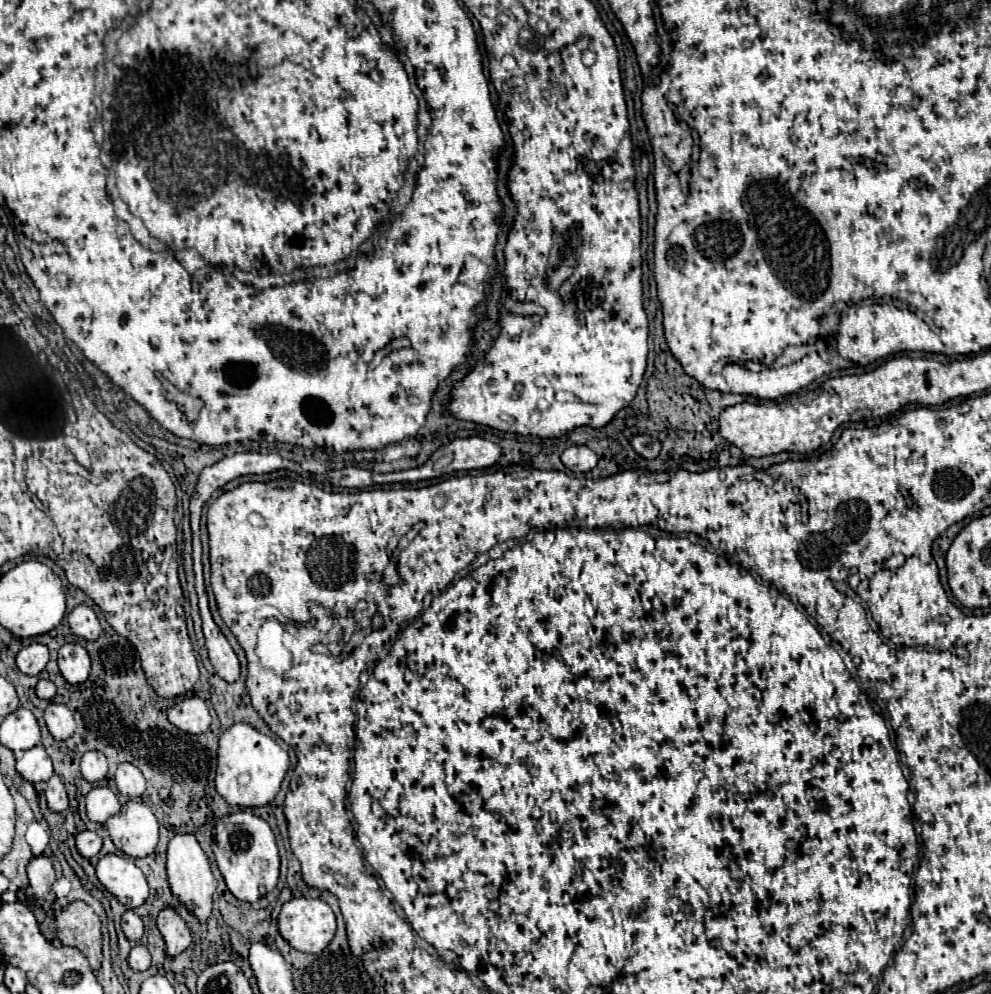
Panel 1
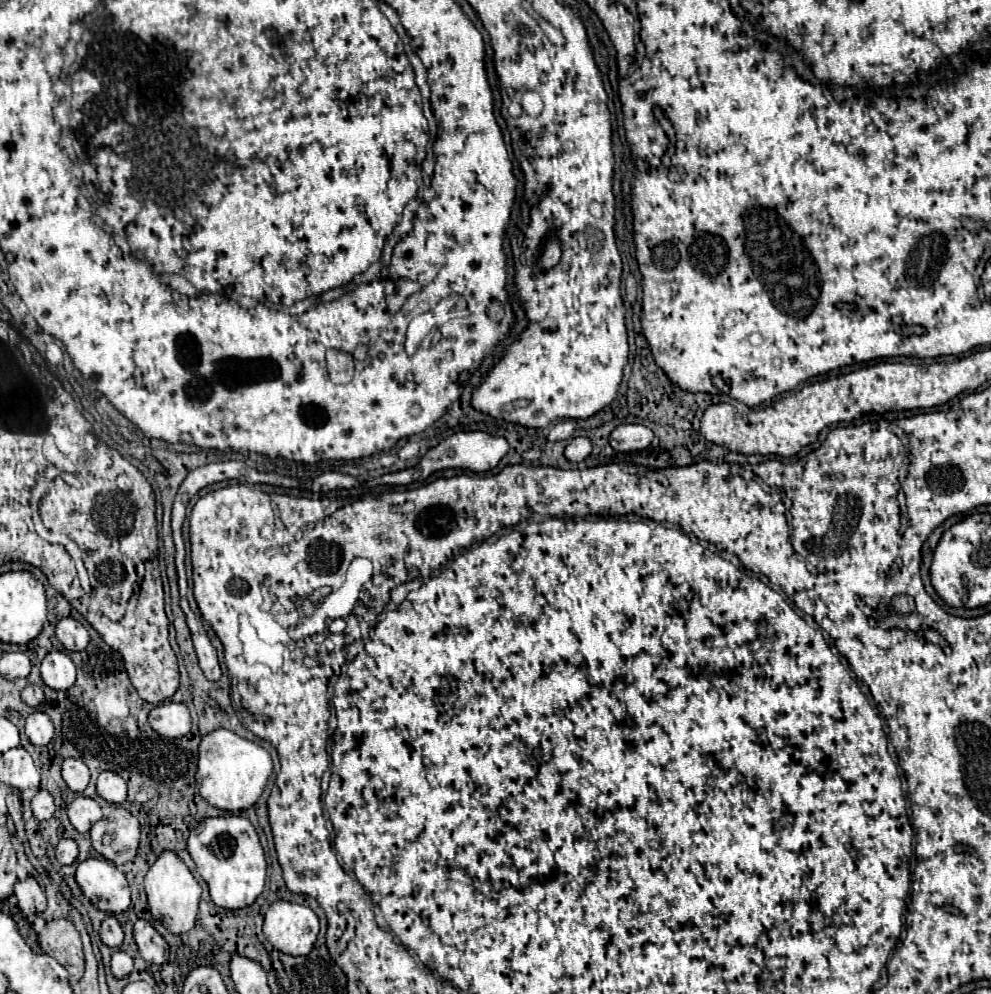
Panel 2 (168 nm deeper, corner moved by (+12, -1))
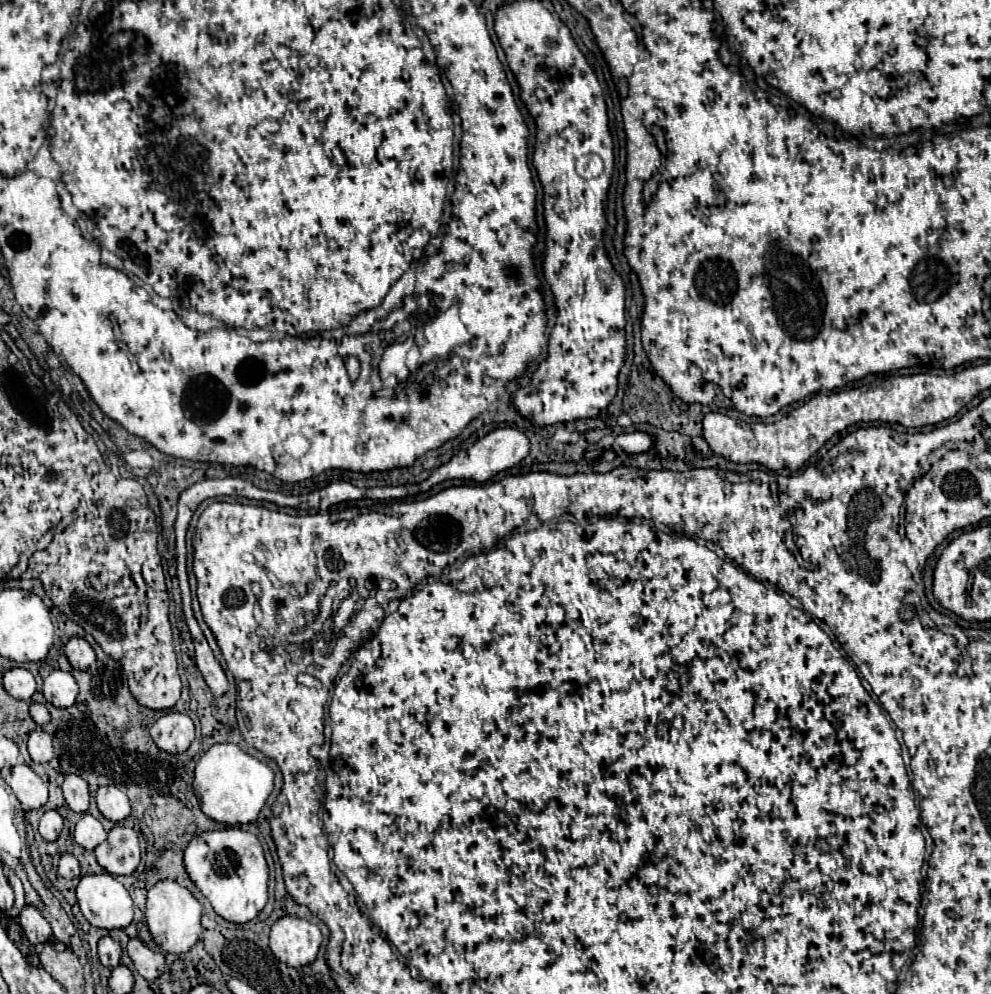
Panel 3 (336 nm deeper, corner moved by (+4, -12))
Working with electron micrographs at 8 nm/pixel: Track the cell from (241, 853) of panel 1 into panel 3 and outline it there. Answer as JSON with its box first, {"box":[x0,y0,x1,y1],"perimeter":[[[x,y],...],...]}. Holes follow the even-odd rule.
{"box":[185,828,267,922],"perimeter":[[[225,828],[197,834],[185,848],[185,868],[201,894],[211,902],[213,910],[227,922],[249,922],[267,904],[267,862],[261,842],[251,832]]]}

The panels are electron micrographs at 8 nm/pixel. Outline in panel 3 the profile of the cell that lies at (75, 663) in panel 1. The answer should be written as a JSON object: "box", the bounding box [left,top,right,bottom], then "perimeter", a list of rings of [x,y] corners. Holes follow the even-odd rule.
{"box":[43,670,79,708],"perimeter":[[[53,670],[43,684],[43,696],[49,704],[57,708],[69,708],[75,704],[75,698],[79,694],[79,686],[75,678],[69,672]]]}

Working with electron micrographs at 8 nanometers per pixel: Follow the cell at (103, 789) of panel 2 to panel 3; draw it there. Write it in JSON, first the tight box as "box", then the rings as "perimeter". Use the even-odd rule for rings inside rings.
{"box":[97,786,131,822],"perimeter":[[[101,786],[97,790],[97,806],[101,810],[101,814],[107,820],[113,822],[121,822],[131,814],[131,806],[129,806],[129,798],[123,790],[119,790],[117,786]]]}

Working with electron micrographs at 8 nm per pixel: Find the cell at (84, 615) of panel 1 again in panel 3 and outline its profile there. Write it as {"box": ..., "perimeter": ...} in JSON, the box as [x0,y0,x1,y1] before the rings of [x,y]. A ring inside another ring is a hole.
{"box":[65,636,95,670],"perimeter":[[[79,636],[69,638],[69,642],[65,644],[65,656],[69,664],[77,670],[87,670],[95,662],[95,650],[85,638]]]}

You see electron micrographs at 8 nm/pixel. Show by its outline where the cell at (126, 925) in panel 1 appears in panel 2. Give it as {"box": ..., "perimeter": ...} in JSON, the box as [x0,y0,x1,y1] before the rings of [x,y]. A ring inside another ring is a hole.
{"box":[99,915,123,947],"perimeter":[[[109,915],[101,923],[99,937],[101,937],[103,945],[107,945],[107,947],[119,947],[123,943],[123,927],[121,927],[121,923],[113,915]]]}

